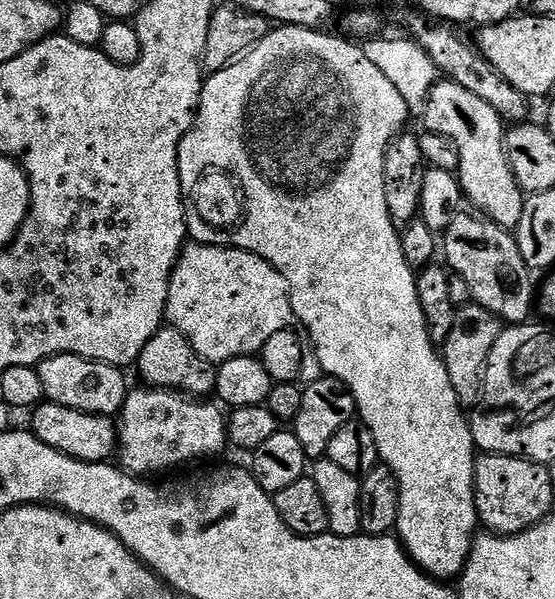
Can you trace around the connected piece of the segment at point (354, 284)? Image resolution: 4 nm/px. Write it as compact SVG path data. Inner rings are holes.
M295 25L274 27L263 41L256 43L256 47L233 61L227 69L211 73L205 78L194 124L187 129L182 142L178 144L178 174L182 180L186 232L199 245L224 245L248 251L267 261L284 278L290 289L290 302L297 324L306 328L305 336L308 341L310 336L310 341L314 344L314 357L322 368L321 372L327 377L338 378L349 389L354 396L357 416L372 431L372 439L376 439L381 464L390 468L392 475L396 475L400 491L396 533L402 548L423 573L435 579L454 579L466 566L470 547L476 536L474 528L479 528L480 525L478 508L474 506L476 446L467 414L456 399L456 391L452 391L452 379L448 379L446 364L429 339L417 294L416 273L404 259L402 239L384 199L384 155L386 148L390 146L390 140L398 136L405 126L402 124L408 118L408 110L404 95L400 95L396 86L368 60L362 45L342 37L329 37L326 31L301 29Z

